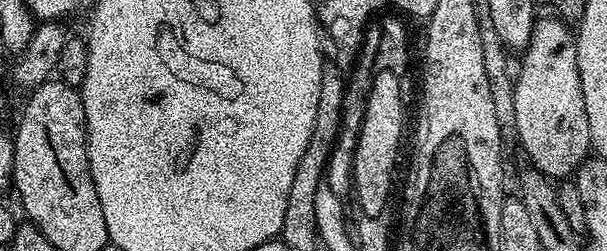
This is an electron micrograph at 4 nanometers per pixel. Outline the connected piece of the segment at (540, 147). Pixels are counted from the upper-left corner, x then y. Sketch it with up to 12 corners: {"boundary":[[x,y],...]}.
{"boundary":[[537,19],[514,76],[527,163],[568,178],[589,159],[576,37]]}

